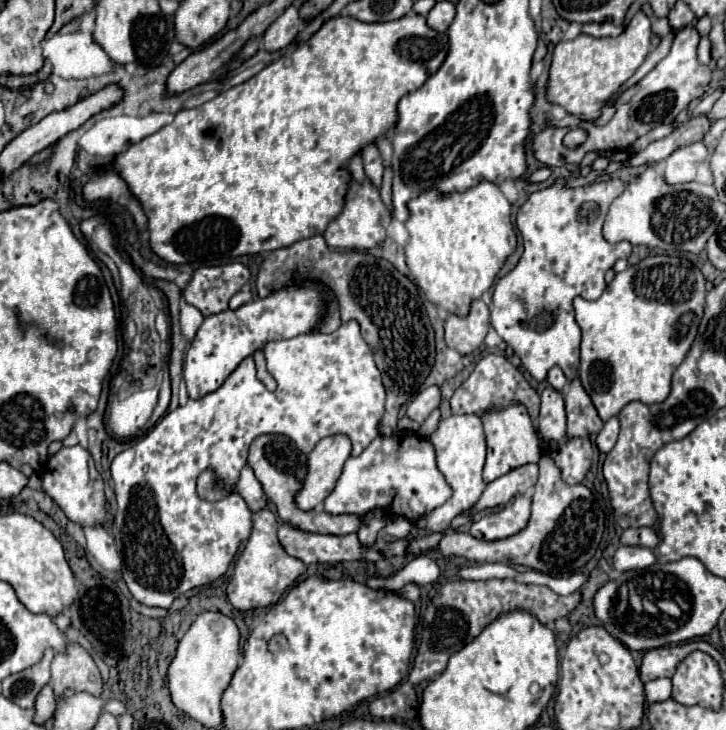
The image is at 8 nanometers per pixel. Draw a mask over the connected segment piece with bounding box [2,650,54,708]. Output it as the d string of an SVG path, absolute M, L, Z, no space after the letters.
M46 650L44 658L38 664L4 678L2 680L2 696L12 700L14 704L18 704L20 708L34 708L36 694L50 680L52 658L54 658L54 652Z

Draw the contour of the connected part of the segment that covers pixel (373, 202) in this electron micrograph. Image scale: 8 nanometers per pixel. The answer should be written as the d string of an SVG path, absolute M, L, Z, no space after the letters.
M364 180L362 184L352 182L346 194L346 204L342 214L332 220L326 228L326 242L328 244L356 244L356 250L368 250L384 242L386 228L390 224L392 216L390 210L380 200L380 192L376 186L370 184L370 180Z

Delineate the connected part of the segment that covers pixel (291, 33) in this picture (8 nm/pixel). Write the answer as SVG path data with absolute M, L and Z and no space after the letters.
M292 4L264 32L264 48L268 52L278 52L278 50L290 46L296 40L300 30L302 30L302 22L298 16L298 8Z

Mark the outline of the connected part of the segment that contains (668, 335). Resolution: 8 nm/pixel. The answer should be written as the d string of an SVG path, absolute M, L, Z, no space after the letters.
M660 254L648 256L636 266L628 266L628 270L616 274L598 300L574 300L576 322L582 328L578 372L582 386L586 388L604 422L616 416L632 400L640 400L644 404L660 404L666 400L670 394L672 372L680 366L698 334L698 324L704 314L704 284L706 278L690 260Z

